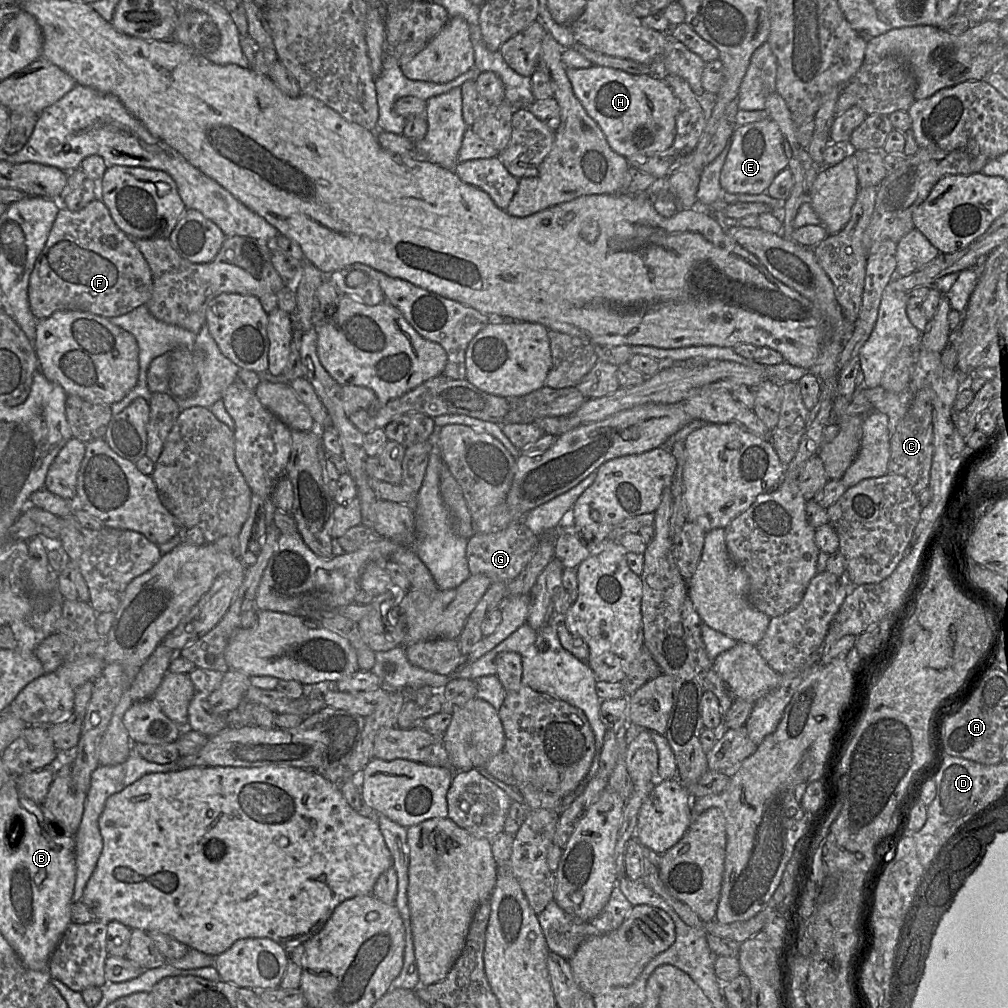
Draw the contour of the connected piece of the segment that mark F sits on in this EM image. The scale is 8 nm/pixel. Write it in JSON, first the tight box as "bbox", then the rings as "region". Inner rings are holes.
{"bbox":[28,199,152,320],"region":[[[94,199],[79,211],[59,210],[30,275],[28,299],[37,320],[60,310],[113,318],[145,305],[152,289],[150,267],[134,240],[116,225],[106,205]]]}

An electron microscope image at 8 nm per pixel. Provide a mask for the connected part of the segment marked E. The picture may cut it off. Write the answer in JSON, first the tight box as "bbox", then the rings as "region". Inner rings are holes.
{"bbox":[720,118,788,194],"region":[[[771,118],[738,125],[720,174],[720,184],[725,192],[733,194],[762,194],[767,192],[774,178],[788,168],[783,137],[778,124]]]}

